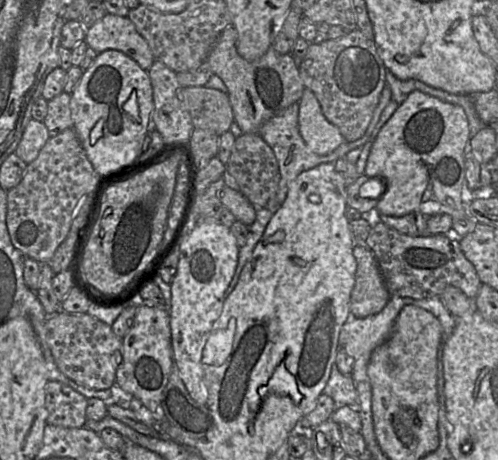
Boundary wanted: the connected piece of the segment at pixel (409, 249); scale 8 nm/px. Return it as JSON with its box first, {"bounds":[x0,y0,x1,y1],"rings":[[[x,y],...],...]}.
{"bounds":[368,222,482,299],"rings":[[[378,222],[368,238],[391,296],[413,299],[439,297],[447,286],[459,288],[467,297],[475,299],[482,285],[474,266],[464,256],[458,241],[446,235],[412,237]]]}

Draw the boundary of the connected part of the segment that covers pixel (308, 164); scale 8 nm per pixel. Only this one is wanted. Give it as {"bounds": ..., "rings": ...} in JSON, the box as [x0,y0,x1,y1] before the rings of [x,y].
{"bounds":[258,84,392,207],"rings":[[[385,84],[379,98],[379,102],[373,112],[372,119],[368,125],[368,128],[364,135],[354,141],[347,142],[344,141],[338,148],[336,148],[332,153],[324,156],[317,155],[313,153],[305,144],[298,126],[298,115],[299,115],[299,104],[294,103],[291,106],[287,107],[283,110],[279,115],[269,119],[265,123],[262,124],[260,129],[258,130],[258,135],[266,142],[266,144],[272,149],[279,166],[280,173],[280,181],[276,193],[276,200],[278,202],[279,207],[284,203],[289,187],[291,183],[297,178],[297,176],[307,171],[311,168],[314,168],[321,163],[332,162],[335,163],[339,158],[344,157],[349,151],[364,146],[368,140],[370,139],[374,128],[376,127],[380,116],[388,104],[388,102],[392,99],[391,89]]]}

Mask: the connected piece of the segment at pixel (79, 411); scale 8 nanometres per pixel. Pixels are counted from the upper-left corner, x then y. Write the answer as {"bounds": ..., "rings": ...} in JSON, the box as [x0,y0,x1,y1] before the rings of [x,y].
{"bounds":[45,382,87,428],"rings":[[[47,382],[45,404],[48,425],[82,428],[87,421],[87,399],[63,383]]]}

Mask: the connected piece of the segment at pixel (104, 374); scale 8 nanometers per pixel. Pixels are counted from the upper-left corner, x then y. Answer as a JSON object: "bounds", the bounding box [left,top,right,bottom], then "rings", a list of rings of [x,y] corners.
{"bounds":[46,311,122,391],"rings":[[[64,311],[46,314],[47,344],[59,370],[78,385],[101,391],[115,386],[116,371],[122,361],[122,338],[117,337],[111,326],[85,314],[69,314]]]}

